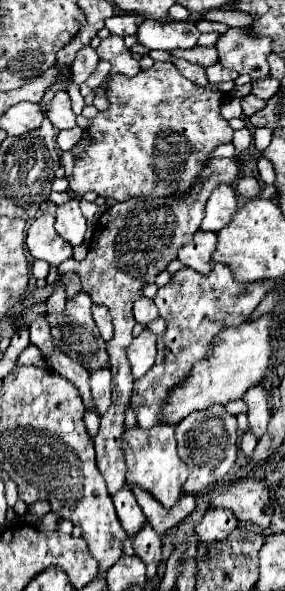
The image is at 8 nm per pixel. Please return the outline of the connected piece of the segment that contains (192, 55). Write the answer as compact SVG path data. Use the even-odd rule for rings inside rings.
M194 46L188 50L174 50L170 54L178 58L186 58L190 64L200 64L204 68L218 62L218 52L214 46Z

